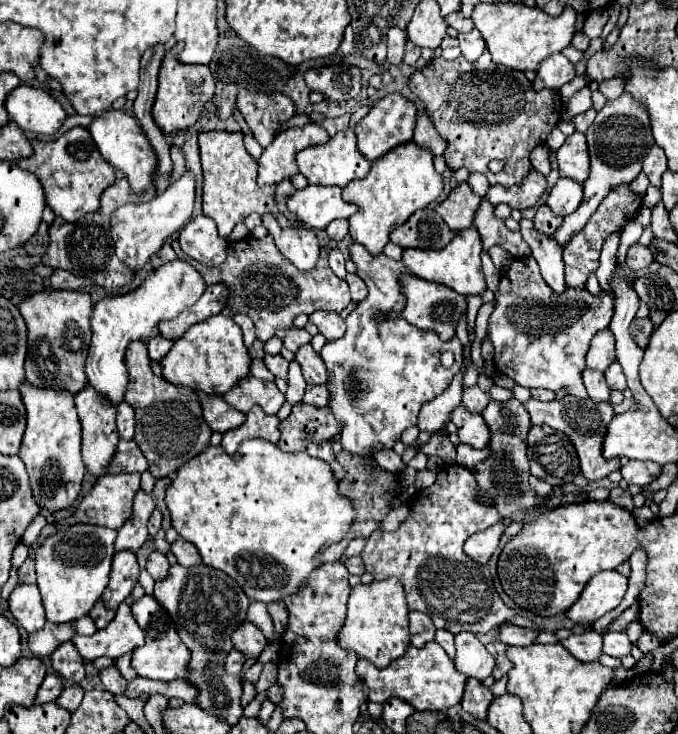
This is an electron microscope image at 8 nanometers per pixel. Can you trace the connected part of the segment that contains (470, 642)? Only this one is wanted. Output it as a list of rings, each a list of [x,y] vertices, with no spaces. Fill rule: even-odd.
[[[461,631],[455,635],[455,667],[467,677],[475,677],[483,681],[491,675],[495,667],[493,655],[485,649],[485,645],[469,631]]]

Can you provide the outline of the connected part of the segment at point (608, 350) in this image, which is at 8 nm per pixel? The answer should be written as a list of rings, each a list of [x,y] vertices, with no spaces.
[[[603,329],[591,341],[591,347],[587,353],[587,367],[605,371],[613,361],[615,361],[615,339],[609,329]]]

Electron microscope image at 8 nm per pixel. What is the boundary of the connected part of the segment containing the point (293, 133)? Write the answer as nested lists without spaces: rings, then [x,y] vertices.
[[[307,123],[303,127],[291,127],[291,129],[277,133],[273,143],[265,147],[259,157],[257,183],[271,185],[271,183],[279,183],[295,175],[297,173],[297,163],[295,163],[297,151],[309,145],[319,145],[327,141],[329,141],[327,131],[319,127],[317,123]]]

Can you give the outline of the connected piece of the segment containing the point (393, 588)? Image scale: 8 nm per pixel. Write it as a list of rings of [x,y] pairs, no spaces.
[[[389,577],[383,581],[373,581],[371,585],[361,583],[353,587],[347,603],[347,619],[337,633],[337,643],[343,649],[351,649],[359,657],[375,663],[379,669],[401,657],[409,645],[409,609],[401,583]]]

